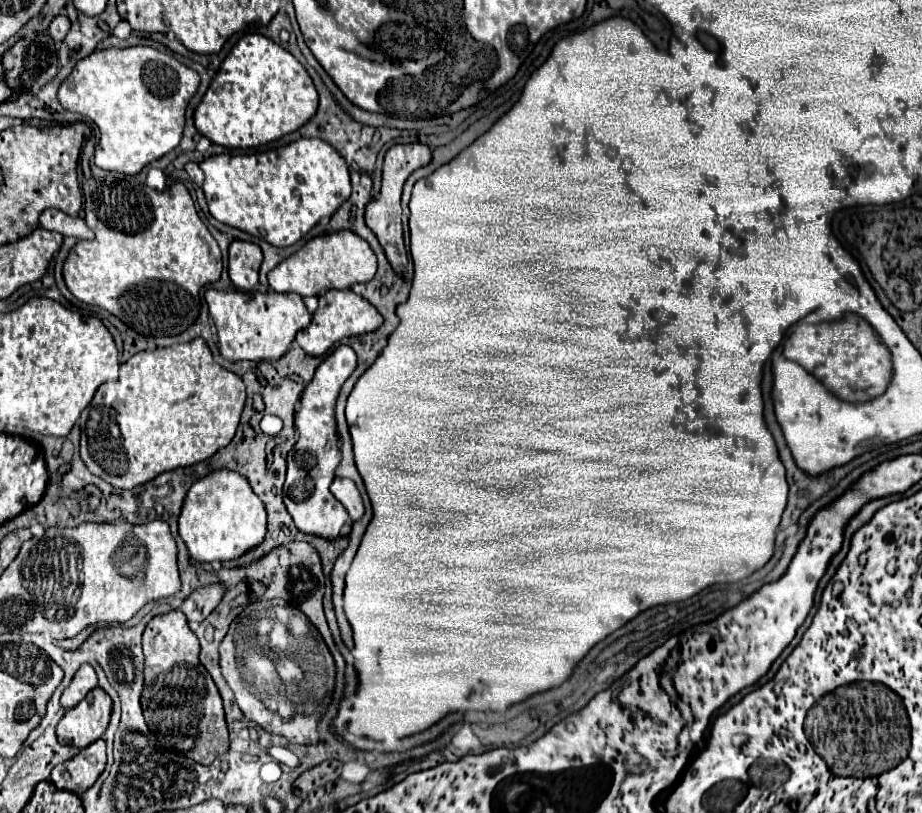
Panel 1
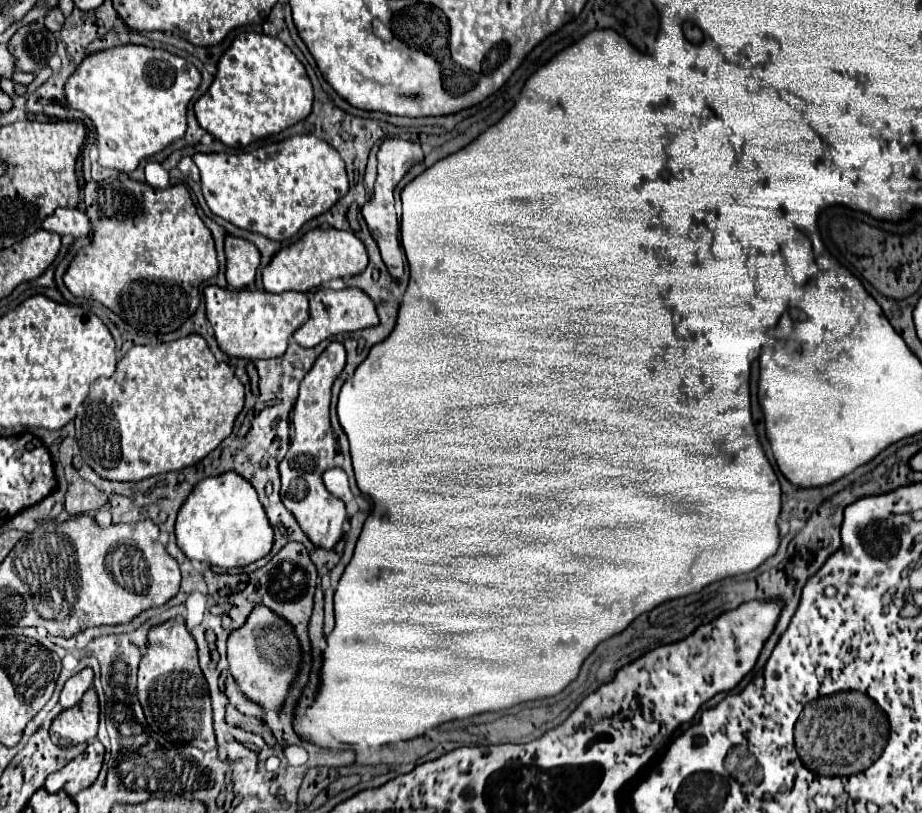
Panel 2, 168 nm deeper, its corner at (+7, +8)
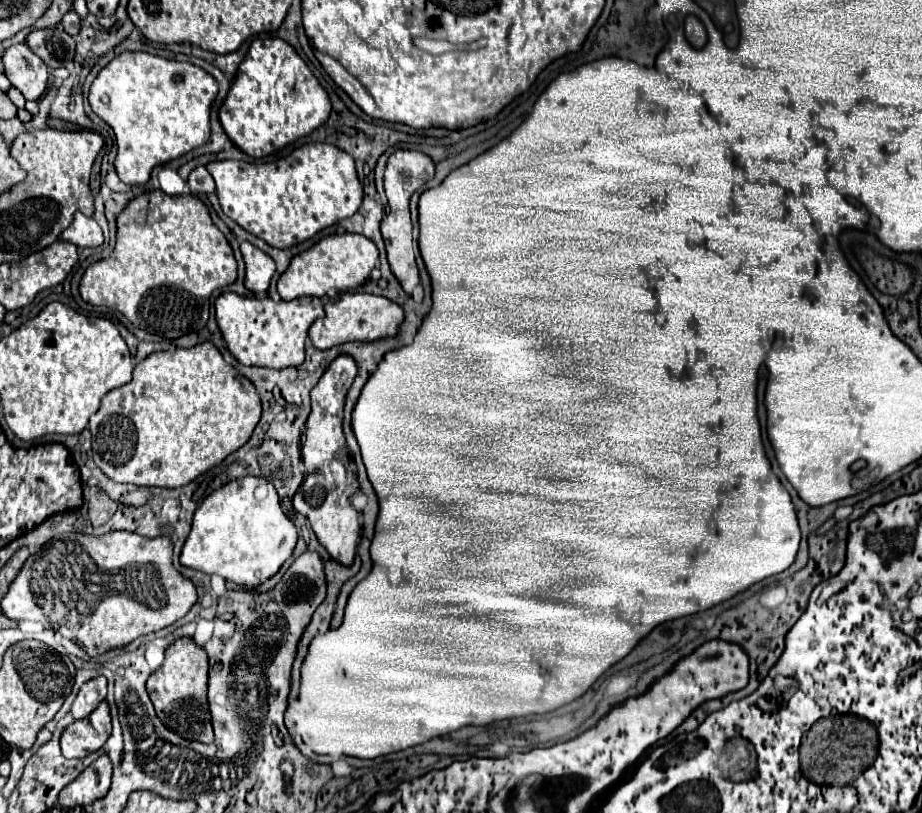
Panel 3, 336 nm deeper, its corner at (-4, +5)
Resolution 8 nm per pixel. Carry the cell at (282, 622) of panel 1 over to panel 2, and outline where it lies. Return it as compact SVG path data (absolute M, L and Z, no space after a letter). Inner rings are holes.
M258 605L244 627L236 629L236 633L228 639L228 661L232 673L242 687L242 691L264 709L278 709L284 701L292 677L298 673L300 663L300 645L292 629L280 621L268 607Z

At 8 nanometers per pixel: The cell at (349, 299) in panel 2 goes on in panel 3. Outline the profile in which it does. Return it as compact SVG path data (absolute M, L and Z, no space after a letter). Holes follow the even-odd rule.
M341 292L325 302L325 316L311 324L309 340L319 350L327 350L351 340L361 340L361 342L379 340L385 336L395 336L401 322L403 322L403 308L399 304L375 294Z

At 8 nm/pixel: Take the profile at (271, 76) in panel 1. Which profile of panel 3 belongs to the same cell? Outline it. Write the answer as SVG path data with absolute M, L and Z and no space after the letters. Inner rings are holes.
M259 38L251 44L245 60L237 68L229 94L219 108L219 122L237 148L241 148L251 158L263 158L319 128L329 118L329 112L331 102L327 92L321 88L321 84L317 82L305 60L293 50L293 46L281 38Z

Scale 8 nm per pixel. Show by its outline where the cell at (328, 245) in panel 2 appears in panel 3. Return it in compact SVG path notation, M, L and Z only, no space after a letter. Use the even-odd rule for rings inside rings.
M333 234L321 238L317 244L313 244L309 250L297 254L291 264L287 266L287 272L279 276L277 290L283 300L295 300L301 296L325 296L331 288L335 290L351 290L367 282L371 270L379 262L379 250L377 246L359 234Z

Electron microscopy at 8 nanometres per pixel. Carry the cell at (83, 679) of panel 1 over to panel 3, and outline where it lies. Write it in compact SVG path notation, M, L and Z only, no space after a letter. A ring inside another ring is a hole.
M97 676L97 678L85 682L73 702L73 708L71 708L73 718L87 718L97 708L97 704L105 698L105 694L107 694L105 676Z

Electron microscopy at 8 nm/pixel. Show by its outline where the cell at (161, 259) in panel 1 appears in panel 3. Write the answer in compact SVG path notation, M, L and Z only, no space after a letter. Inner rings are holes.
M161 190L143 192L127 202L117 214L117 244L109 258L91 264L79 284L81 298L93 306L119 310L137 328L163 338L179 338L205 328L209 318L211 292L237 278L237 262L223 232L213 224L207 206L191 196L169 196Z

